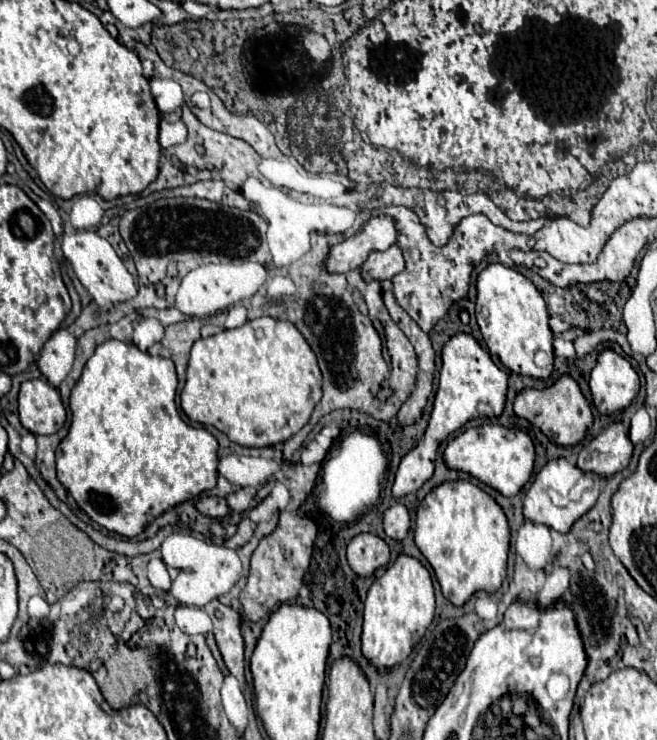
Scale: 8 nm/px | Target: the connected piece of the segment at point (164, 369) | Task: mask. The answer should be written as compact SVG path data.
M109 339L109 341L101 343L101 345L97 345L95 353L91 355L91 359L87 361L87 365L83 369L81 379L77 381L77 385L71 391L73 419L71 419L71 427L69 427L67 437L59 443L61 449L57 447L57 475L59 475L59 481L63 483L63 487L71 493L71 497L79 505L79 509L83 513L87 513L95 523L99 523L101 527L105 527L111 533L117 533L117 535L133 539L133 537L141 535L145 531L145 527L151 525L169 507L175 507L177 503L193 499L199 493L209 491L209 489L213 489L217 485L217 475L219 475L217 473L217 463L219 463L217 449L219 449L219 443L203 427L191 427L179 417L179 411L177 411L177 405L175 405L175 393L177 393L177 373L175 373L175 367L173 367L171 359L153 357L149 353L139 351L133 343L121 343L121 341L115 341L115 339Z

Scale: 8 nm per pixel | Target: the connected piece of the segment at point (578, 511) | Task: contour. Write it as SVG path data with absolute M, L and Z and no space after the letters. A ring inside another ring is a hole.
M565 457L547 461L545 467L535 475L535 481L523 499L523 515L529 521L543 523L559 533L567 533L571 525L595 505L599 497L601 481L603 479L599 475L581 471Z

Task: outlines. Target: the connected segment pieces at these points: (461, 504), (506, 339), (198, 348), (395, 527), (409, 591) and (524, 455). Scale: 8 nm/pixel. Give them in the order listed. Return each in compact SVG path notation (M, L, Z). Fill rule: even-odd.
M445 481L439 487L431 489L417 507L415 519L415 545L431 563L435 577L441 585L443 595L455 605L463 605L475 591L497 591L505 579L507 555L509 555L509 525L503 509L497 501L473 485L471 481Z
M489 263L477 275L477 325L491 353L515 373L547 379L553 371L553 333L547 323L547 305L535 285L517 269Z
M259 317L237 329L223 329L217 335L197 339L191 349L187 383L181 393L181 409L193 423L213 425L233 443L243 447L267 447L283 443L307 425L313 407L321 399L321 371L313 349L289 321Z
M395 503L391 505L385 513L383 513L383 527L385 527L385 533L397 541L405 539L407 533L409 533L409 511L403 503Z
M399 553L395 563L375 579L365 599L363 655L379 669L389 669L403 661L423 637L435 611L435 591L429 569L415 557Z
M487 423L479 427L471 427L459 433L455 439L449 441L445 453L445 463L453 469L461 469L477 477L479 481L487 483L489 487L497 489L503 495L517 495L521 487L529 481L533 473L533 459L535 449L531 437L521 429L507 429L503 425Z

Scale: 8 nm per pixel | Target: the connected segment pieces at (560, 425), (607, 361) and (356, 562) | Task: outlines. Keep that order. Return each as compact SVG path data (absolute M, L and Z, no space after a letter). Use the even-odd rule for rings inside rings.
M561 375L557 381L553 381L553 385L547 385L547 387L541 387L541 389L531 387L531 389L519 391L517 397L515 397L513 409L519 417L529 419L551 441L555 441L557 445L563 445L563 447L579 443L585 437L587 427L593 423L591 405L585 399L577 381L571 375Z
M603 349L591 371L591 395L601 413L621 411L639 393L639 375L633 365L613 349Z
M359 533L347 545L347 561L357 575L367 577L389 563L389 547L373 533Z

